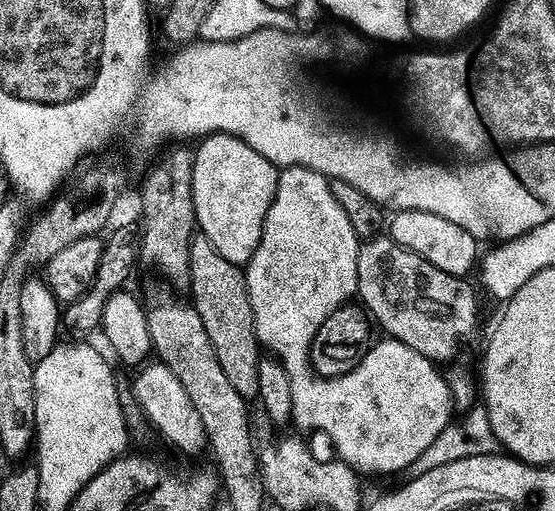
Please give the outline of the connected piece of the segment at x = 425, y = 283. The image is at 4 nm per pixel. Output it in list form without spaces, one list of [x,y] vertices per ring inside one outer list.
[[[381,235],[367,240],[360,248],[357,259],[357,296],[371,318],[393,339],[412,351],[420,351],[428,360],[435,363],[450,361],[462,349],[465,341],[470,341],[478,333],[478,293],[470,286],[467,278],[448,275],[422,259],[415,252],[408,251],[392,240]]]

